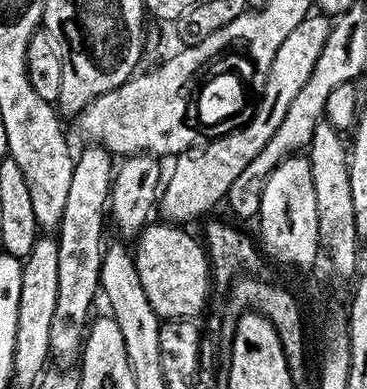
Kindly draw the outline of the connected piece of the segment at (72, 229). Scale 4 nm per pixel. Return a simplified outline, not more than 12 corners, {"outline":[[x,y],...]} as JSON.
{"outline":[[75,156],[57,229],[51,356],[80,355],[100,295],[113,156]]}

